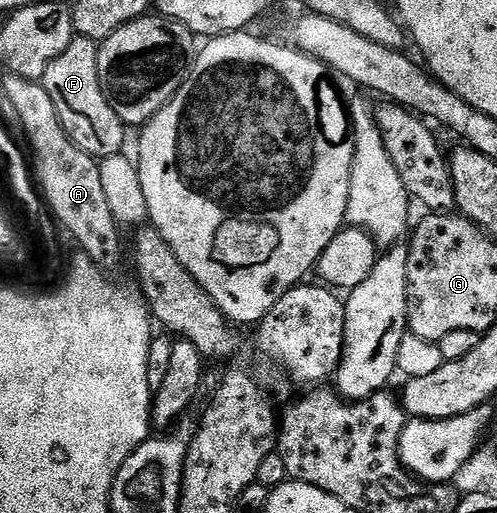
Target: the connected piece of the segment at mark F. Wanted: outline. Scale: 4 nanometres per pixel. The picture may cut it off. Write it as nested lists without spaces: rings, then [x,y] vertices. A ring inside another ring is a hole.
[[[78,35],[72,37],[69,47],[49,63],[45,71],[42,84],[45,91],[49,91],[49,99],[53,99],[53,107],[57,107],[57,115],[65,127],[67,134],[89,156],[102,159],[112,157],[120,152],[123,145],[123,120],[109,107],[109,99],[105,99],[97,59],[99,58],[99,45],[87,37]]]

